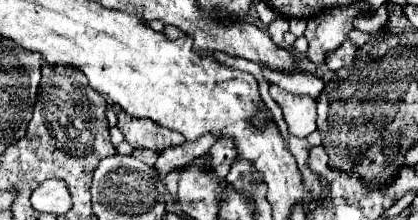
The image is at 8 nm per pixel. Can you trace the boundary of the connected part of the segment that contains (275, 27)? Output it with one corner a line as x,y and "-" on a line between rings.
278,17
278,19
274,19
270,25
268,25
268,35
270,35
270,39
276,43
276,45
284,45
284,33
288,31
288,21
284,19
284,17

